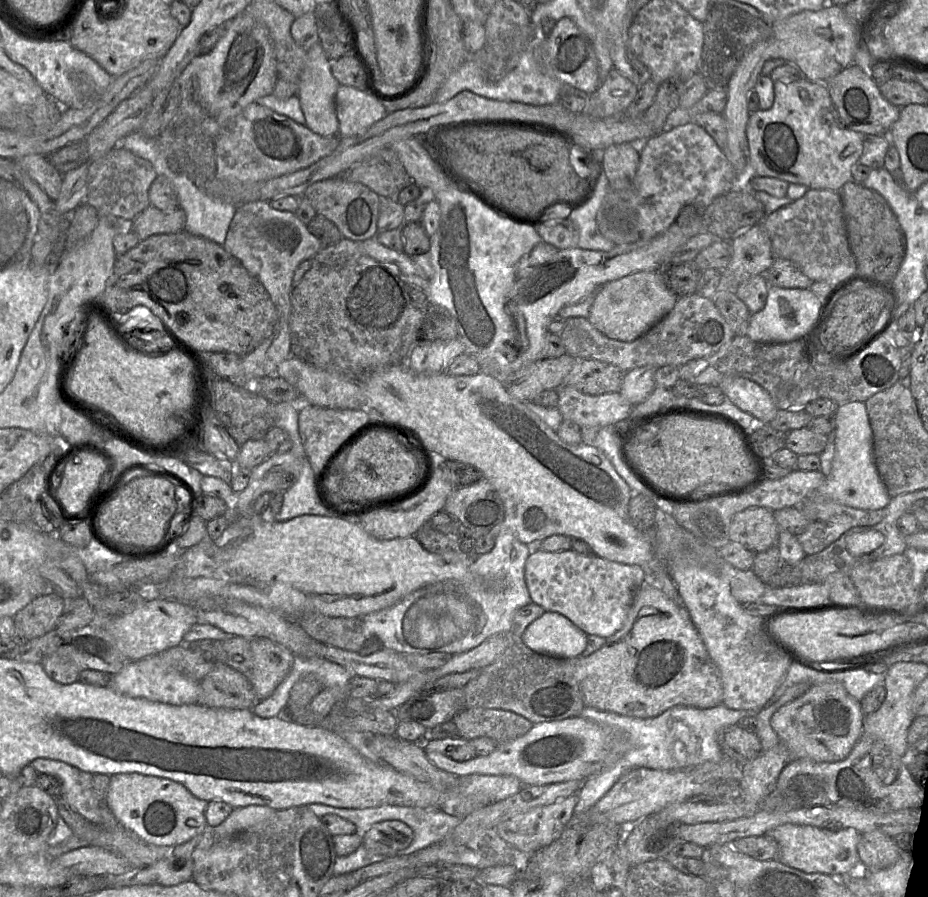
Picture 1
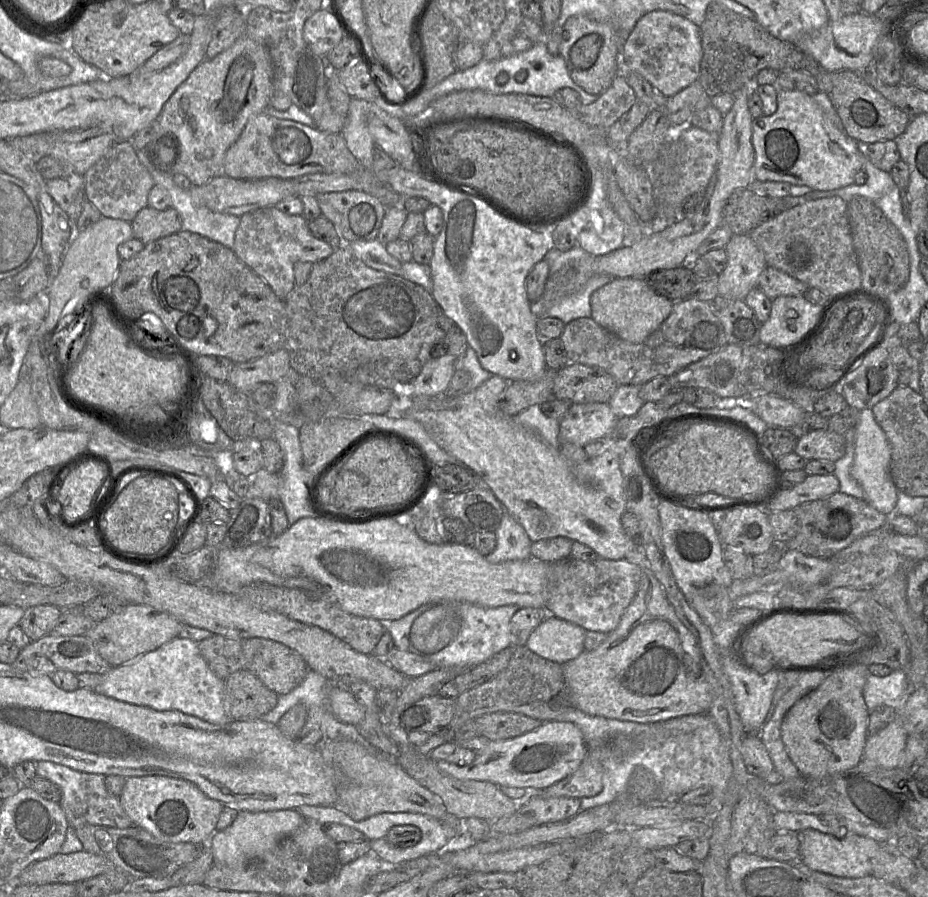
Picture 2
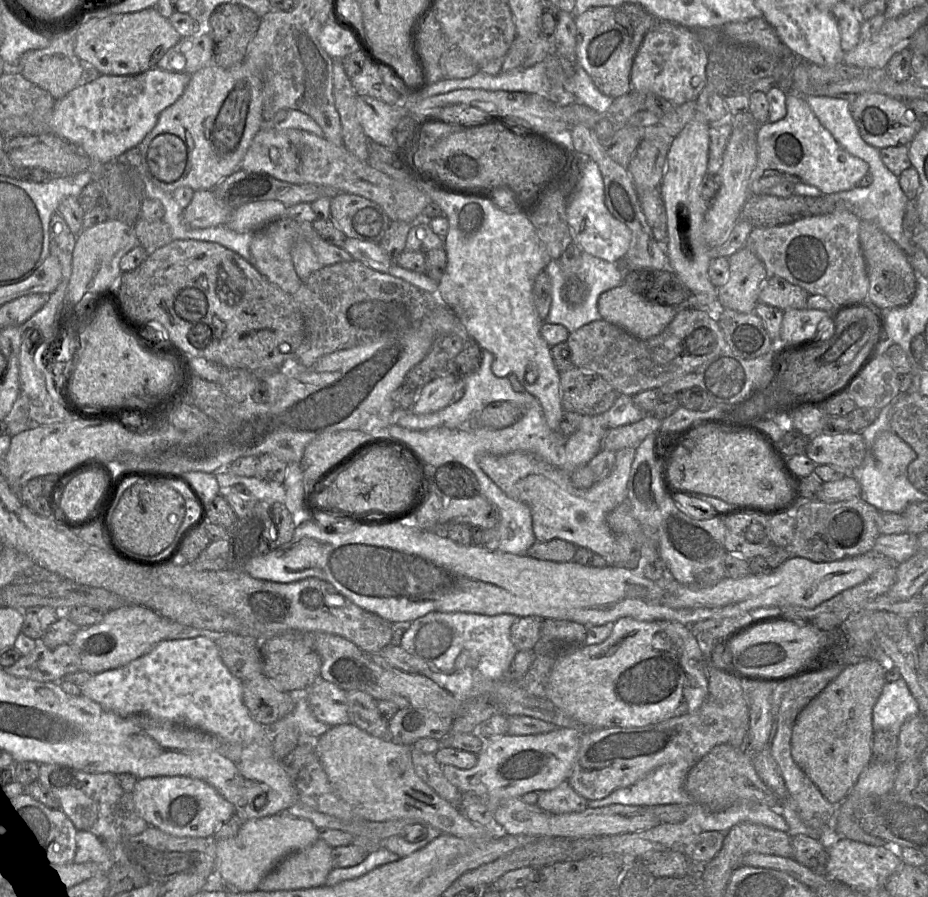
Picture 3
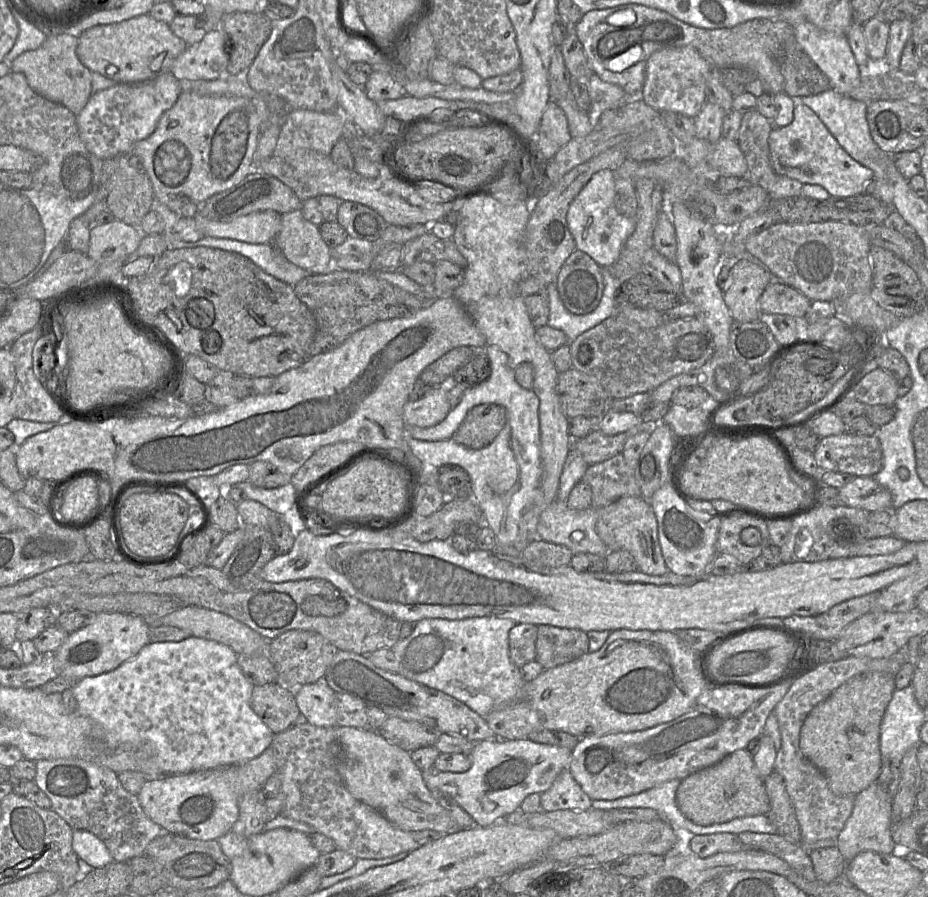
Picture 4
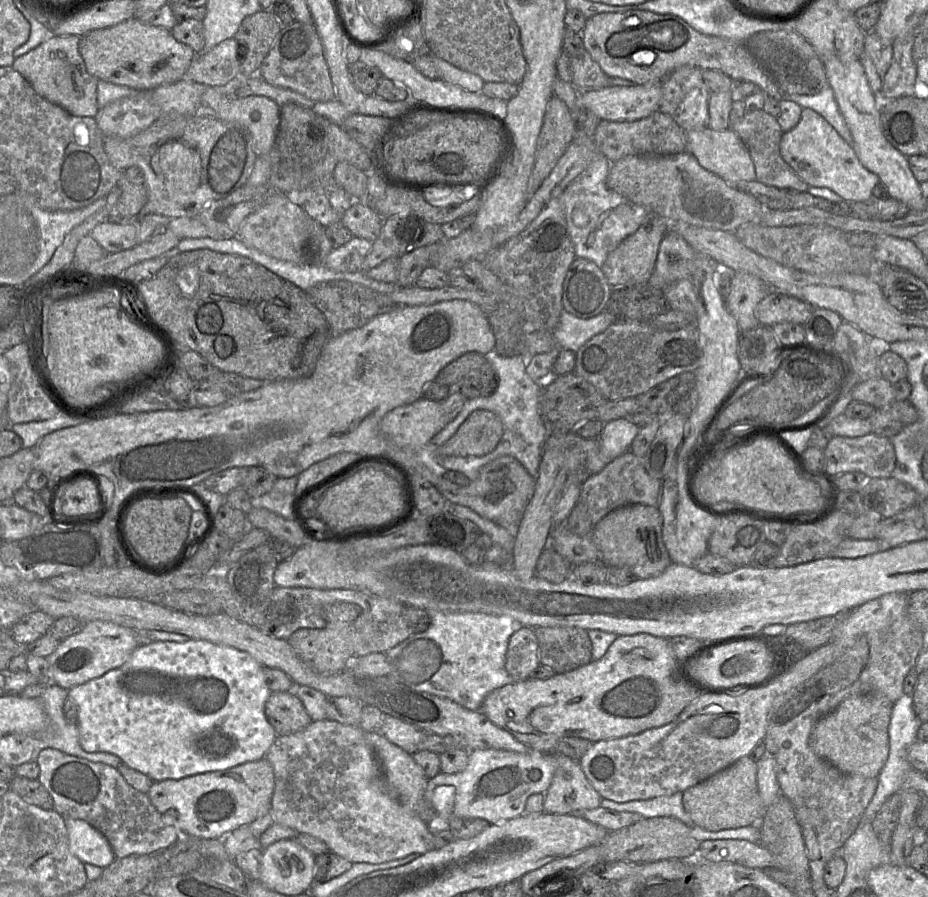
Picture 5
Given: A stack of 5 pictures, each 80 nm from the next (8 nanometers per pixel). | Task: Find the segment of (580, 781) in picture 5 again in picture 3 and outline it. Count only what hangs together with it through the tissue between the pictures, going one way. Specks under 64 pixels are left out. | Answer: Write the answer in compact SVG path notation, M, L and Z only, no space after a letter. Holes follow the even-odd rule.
M566 781L539 794L536 805L554 814L581 812L587 809L588 800L579 795Z

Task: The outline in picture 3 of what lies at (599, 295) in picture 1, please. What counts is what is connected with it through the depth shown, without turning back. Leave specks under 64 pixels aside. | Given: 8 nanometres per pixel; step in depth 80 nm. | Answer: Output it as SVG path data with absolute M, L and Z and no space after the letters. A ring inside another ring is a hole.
M624 284L603 292L597 308L601 320L617 325L639 339L658 335L676 315L676 308L649 302Z

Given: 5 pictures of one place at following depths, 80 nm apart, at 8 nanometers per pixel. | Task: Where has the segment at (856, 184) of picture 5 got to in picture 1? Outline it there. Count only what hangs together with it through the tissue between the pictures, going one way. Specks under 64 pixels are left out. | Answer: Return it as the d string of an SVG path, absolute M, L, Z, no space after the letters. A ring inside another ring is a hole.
M808 79L774 82L773 106L769 110L759 109L749 116L746 129L748 175L837 192L853 179L853 170L862 155L864 135L840 122L826 83Z

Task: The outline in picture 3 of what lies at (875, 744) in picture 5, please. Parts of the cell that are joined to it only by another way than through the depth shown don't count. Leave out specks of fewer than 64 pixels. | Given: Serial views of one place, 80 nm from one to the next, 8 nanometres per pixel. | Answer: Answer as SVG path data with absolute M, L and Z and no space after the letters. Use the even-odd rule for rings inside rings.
M877 660L846 665L795 721L791 755L831 803L845 800L873 759L873 708L887 682L886 671L887 668Z

